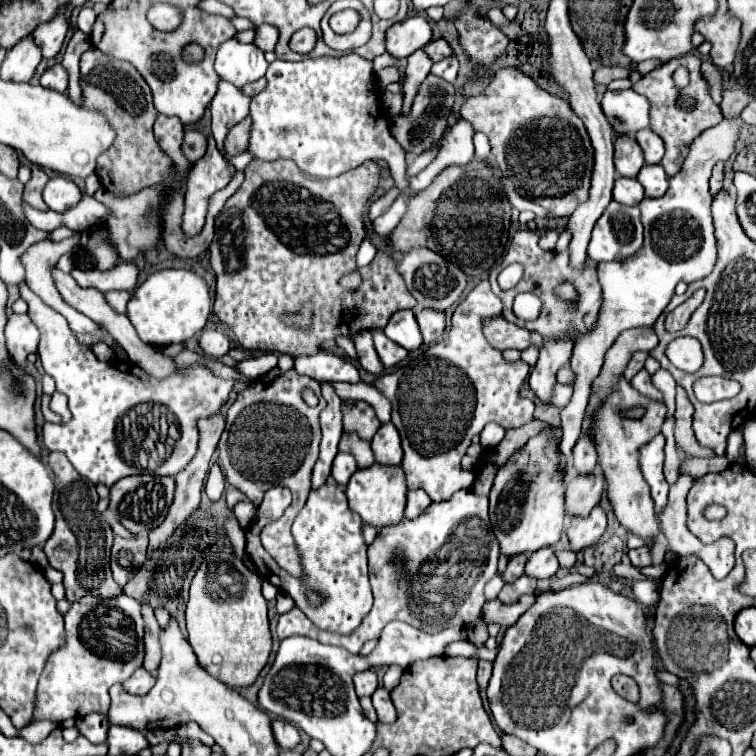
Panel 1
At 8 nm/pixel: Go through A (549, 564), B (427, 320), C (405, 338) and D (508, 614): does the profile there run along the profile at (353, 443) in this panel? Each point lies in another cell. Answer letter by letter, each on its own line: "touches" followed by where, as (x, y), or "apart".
A: apart
B: apart
C: apart
D: apart

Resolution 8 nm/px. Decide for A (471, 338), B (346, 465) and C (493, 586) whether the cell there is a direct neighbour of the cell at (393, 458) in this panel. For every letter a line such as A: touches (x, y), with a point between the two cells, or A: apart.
A: touches (400, 440)
B: apart
C: apart

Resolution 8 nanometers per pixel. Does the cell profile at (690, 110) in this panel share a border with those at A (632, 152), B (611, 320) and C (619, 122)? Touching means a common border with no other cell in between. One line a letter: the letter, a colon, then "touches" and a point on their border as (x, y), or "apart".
A: apart
B: touches (691, 142)
C: touches (648, 104)

